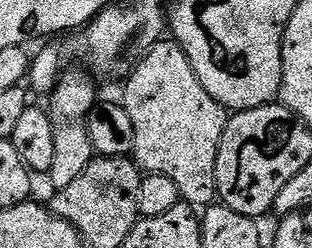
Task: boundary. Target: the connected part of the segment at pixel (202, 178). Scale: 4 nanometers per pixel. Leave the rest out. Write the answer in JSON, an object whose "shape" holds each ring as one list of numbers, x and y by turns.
{"shape":[[174,39,158,40,135,65,122,88,121,103,133,122,133,159,136,165,144,173,161,174,171,179,177,186,180,197,196,209,203,210,214,205,217,200,217,150,221,146,221,134,227,125,229,112,208,94,201,82,197,82,197,74,193,74,193,66,185,50]]}

